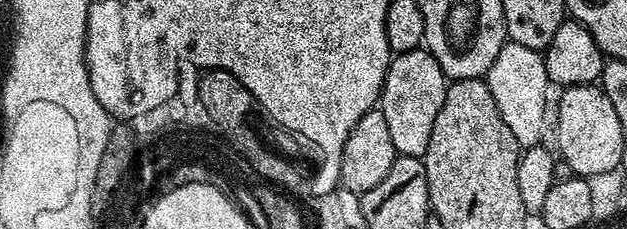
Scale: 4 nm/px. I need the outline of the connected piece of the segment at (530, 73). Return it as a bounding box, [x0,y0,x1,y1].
[484,41,550,149]

